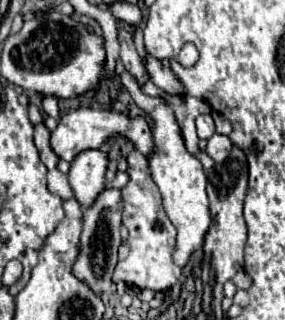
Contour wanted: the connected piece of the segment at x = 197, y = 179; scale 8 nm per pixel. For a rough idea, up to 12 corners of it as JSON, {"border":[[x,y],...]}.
{"border":[[125,90],[153,120],[149,154],[163,208],[177,228],[177,266],[203,244],[211,224],[207,178],[187,152],[169,102]]}

